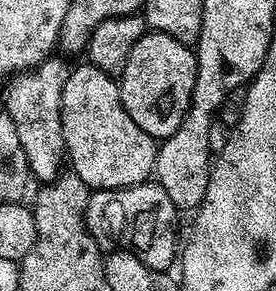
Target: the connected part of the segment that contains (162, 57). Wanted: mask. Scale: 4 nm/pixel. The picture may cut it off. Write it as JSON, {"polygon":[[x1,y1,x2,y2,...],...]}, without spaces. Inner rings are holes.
{"polygon":[[146,31,127,57,127,66,119,73,121,101,139,130,160,142,175,134,193,101,198,70,197,54,190,45,175,42,162,32]]}

